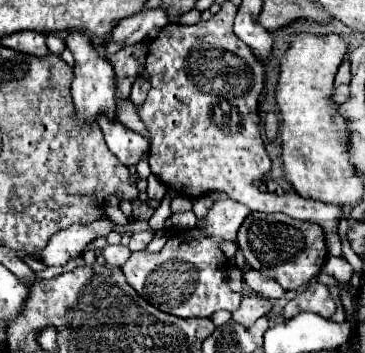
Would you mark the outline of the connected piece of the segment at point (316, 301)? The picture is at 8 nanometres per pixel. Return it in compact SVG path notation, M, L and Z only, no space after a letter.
M311 283L304 292L299 294L297 299L291 299L285 305L283 317L291 319L299 311L313 311L313 313L317 313L317 315L321 315L325 319L331 319L331 315L337 311L337 305L331 299L331 293L329 293L329 289L325 285Z

